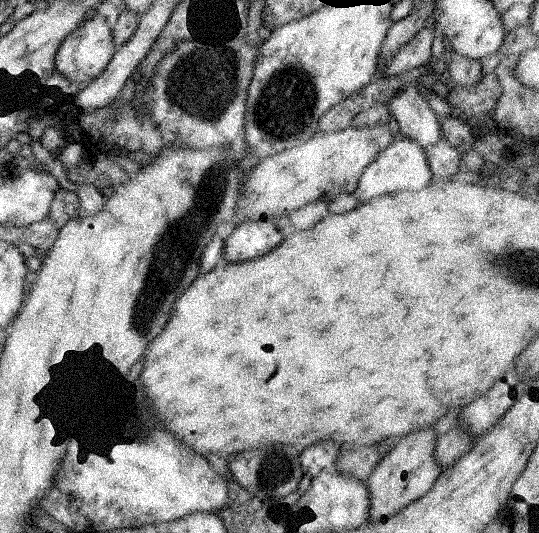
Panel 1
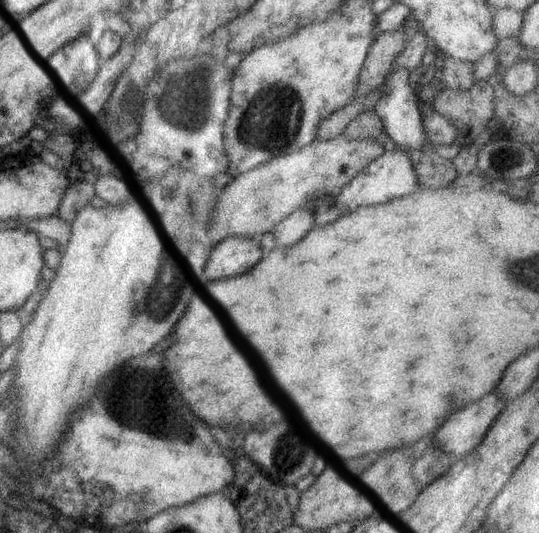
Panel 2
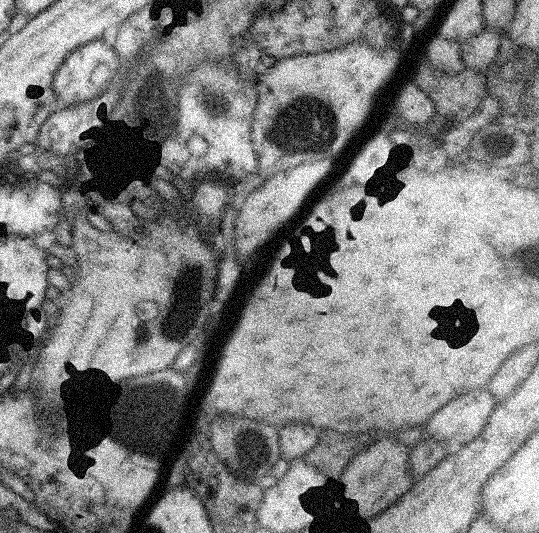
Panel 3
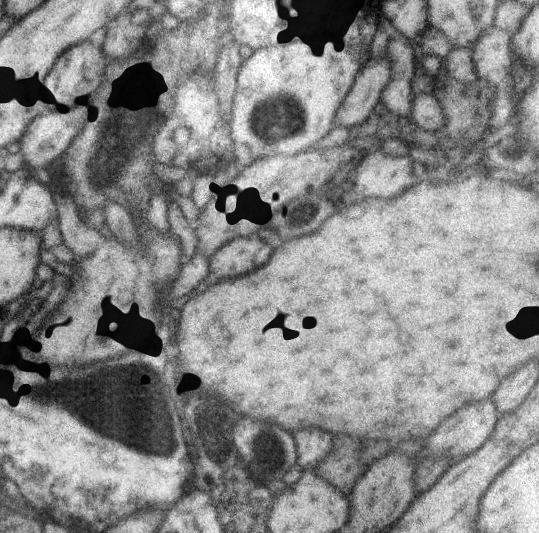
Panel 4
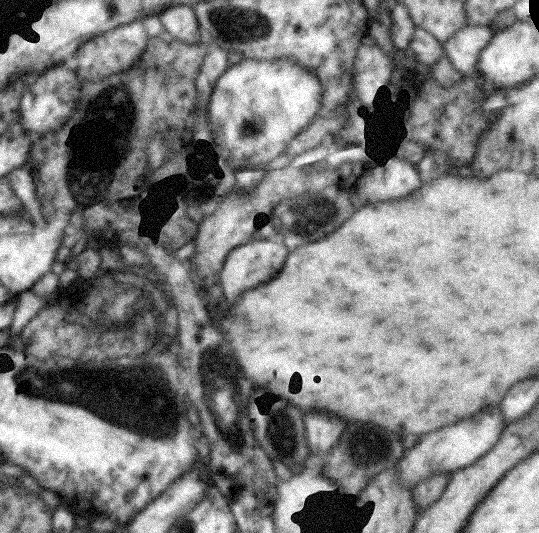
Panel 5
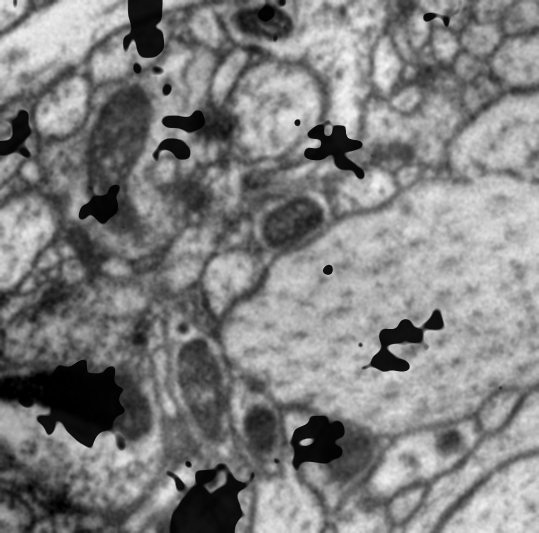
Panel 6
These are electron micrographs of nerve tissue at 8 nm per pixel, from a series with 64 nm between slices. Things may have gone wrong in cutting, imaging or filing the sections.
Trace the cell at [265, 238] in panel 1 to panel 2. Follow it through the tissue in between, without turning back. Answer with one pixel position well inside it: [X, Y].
[234, 256]

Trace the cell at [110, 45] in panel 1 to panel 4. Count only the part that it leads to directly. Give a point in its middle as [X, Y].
[78, 74]

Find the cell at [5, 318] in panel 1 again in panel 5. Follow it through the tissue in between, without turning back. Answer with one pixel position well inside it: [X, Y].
[23, 247]

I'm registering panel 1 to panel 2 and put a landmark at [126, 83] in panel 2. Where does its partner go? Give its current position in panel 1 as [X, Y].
[142, 70]

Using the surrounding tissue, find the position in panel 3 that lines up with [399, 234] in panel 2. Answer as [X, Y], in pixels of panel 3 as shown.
[394, 215]

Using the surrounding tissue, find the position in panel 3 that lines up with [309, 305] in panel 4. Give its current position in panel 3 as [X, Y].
[287, 292]

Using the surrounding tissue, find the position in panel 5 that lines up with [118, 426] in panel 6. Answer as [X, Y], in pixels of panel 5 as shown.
[136, 422]

